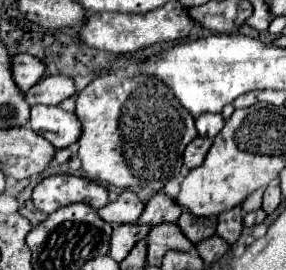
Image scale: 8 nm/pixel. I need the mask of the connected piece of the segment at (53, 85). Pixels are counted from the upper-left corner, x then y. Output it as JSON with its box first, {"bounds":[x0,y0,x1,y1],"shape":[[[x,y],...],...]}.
{"bounds":[26,76,74,106],"shape":[[[44,76],[38,84],[34,84],[26,94],[26,102],[30,106],[36,104],[60,104],[64,98],[74,94],[74,80],[68,76]]]}

